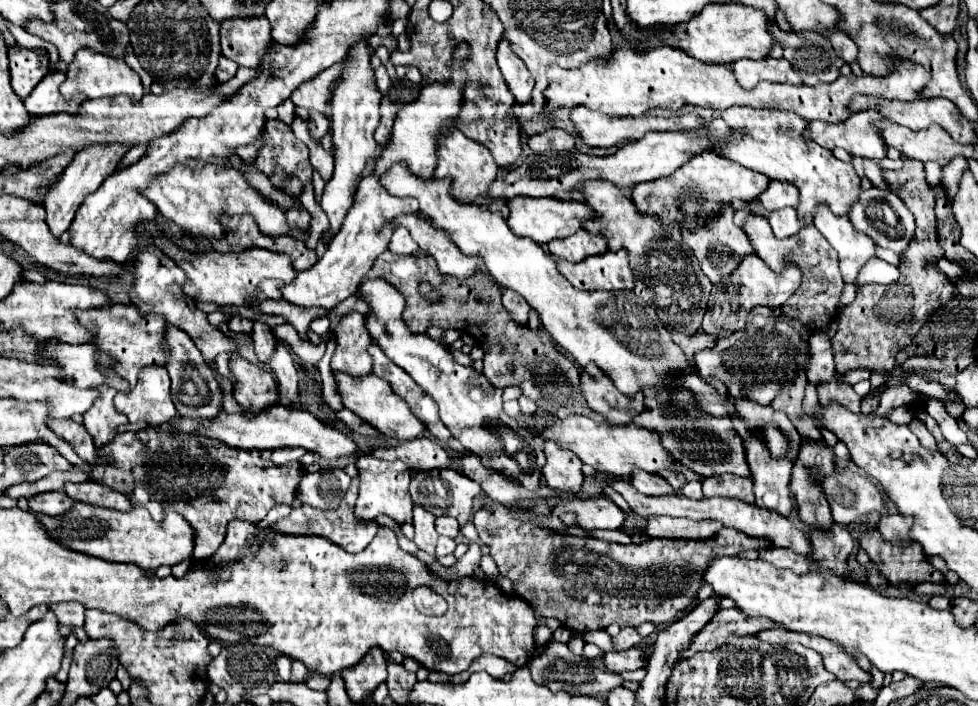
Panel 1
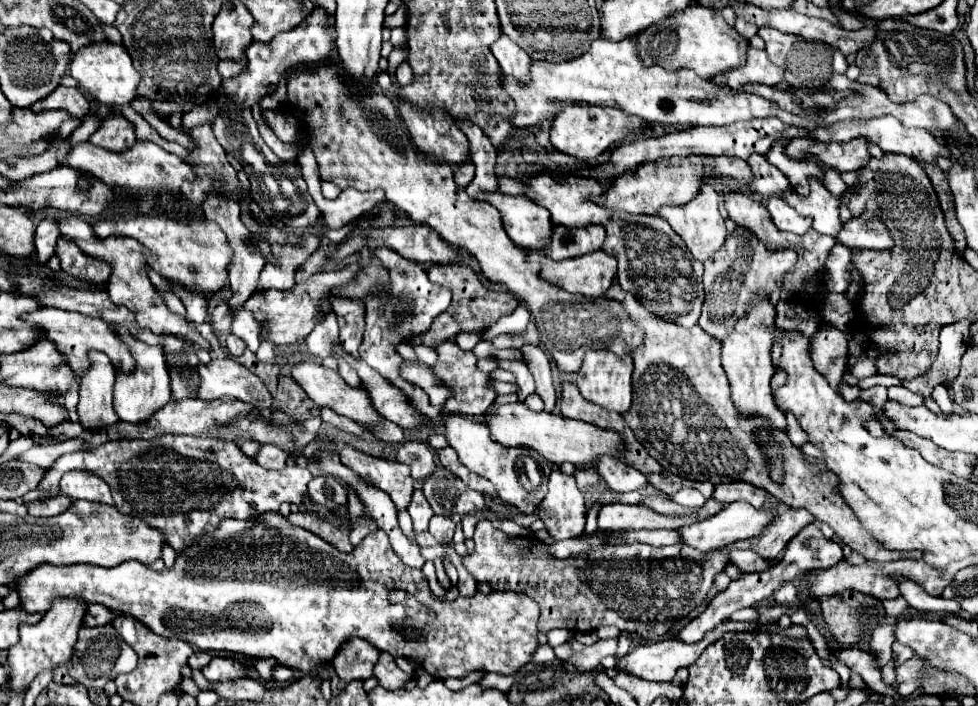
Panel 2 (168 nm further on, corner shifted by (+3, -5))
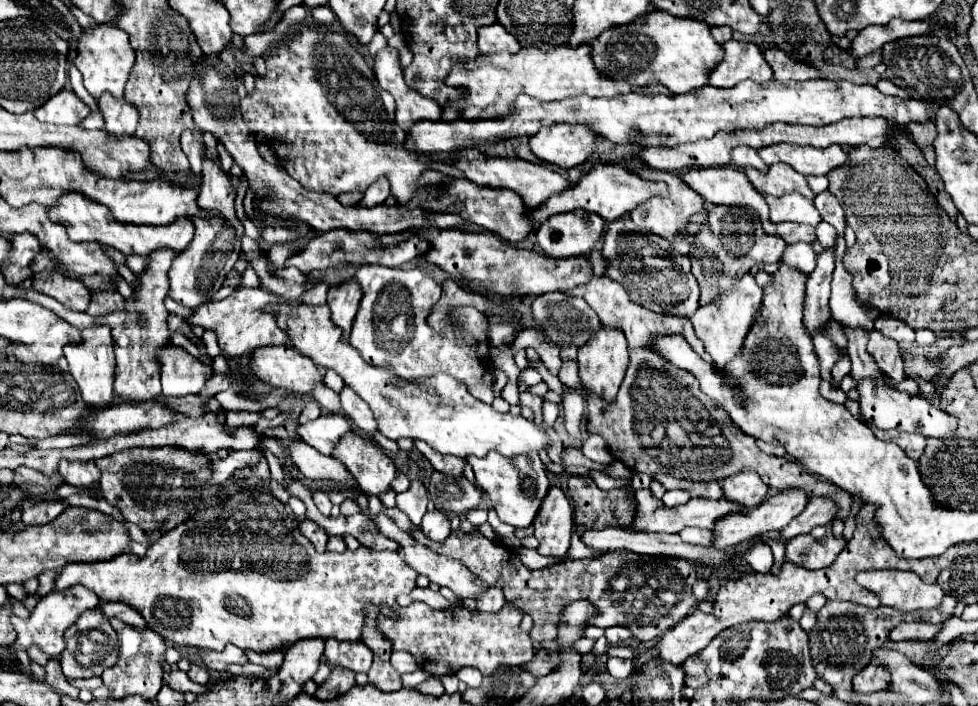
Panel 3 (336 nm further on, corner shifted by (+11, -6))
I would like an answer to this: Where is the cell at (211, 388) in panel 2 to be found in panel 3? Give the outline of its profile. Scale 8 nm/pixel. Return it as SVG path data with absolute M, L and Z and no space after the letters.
M171 344L163 352L161 384L165 398L199 394L211 376L213 376L213 368L199 362L183 348Z

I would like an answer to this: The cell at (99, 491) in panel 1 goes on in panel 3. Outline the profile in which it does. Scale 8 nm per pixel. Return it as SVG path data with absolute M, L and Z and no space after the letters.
M61 460L59 462L59 474L63 478L65 484L73 486L73 488L83 488L93 492L95 500L101 500L101 488L95 486L101 480L99 468L93 462L69 462L69 460Z

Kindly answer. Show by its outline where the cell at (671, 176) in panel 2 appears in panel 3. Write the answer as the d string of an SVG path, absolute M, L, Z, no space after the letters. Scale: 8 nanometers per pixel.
M595 164L593 170L589 174L585 174L571 190L551 196L539 210L533 210L531 218L535 218L535 222L541 224L543 220L547 220L553 214L587 210L587 212L601 214L603 220L615 220L615 218L621 218L621 216L633 212L639 204L643 204L647 198L653 198L653 196L663 196L663 198L667 196L665 182L645 180L621 164Z

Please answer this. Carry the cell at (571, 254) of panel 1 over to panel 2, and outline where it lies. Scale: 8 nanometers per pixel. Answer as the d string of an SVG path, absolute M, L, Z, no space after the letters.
M555 225L555 233L551 235L551 245L547 245L545 255L551 259L571 259L579 257L591 251L599 251L605 239L605 229L601 225L587 225L587 227L567 227L567 225Z

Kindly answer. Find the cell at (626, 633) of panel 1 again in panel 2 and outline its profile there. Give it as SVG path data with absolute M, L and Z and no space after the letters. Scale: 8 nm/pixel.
M603 639L603 641L597 641L595 645L591 647L585 647L581 653L575 653L567 663L575 667L575 671L581 671L581 673L589 673L589 671L595 671L601 663L603 657L607 655L617 655L617 639Z

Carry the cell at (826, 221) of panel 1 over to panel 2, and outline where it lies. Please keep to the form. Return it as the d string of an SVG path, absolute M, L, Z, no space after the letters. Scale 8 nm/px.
M811 181L811 193L807 197L799 197L795 189L781 197L791 205L799 215L813 217L813 229L831 237L837 237L843 223L839 221L839 201L823 187L821 181Z

